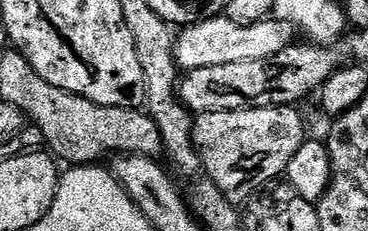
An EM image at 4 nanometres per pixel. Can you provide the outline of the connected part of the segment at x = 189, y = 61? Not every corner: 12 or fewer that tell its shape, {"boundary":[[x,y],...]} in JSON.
{"boundary":[[226,16],[185,26],[180,71],[266,60],[292,45],[293,27],[272,16]]}

